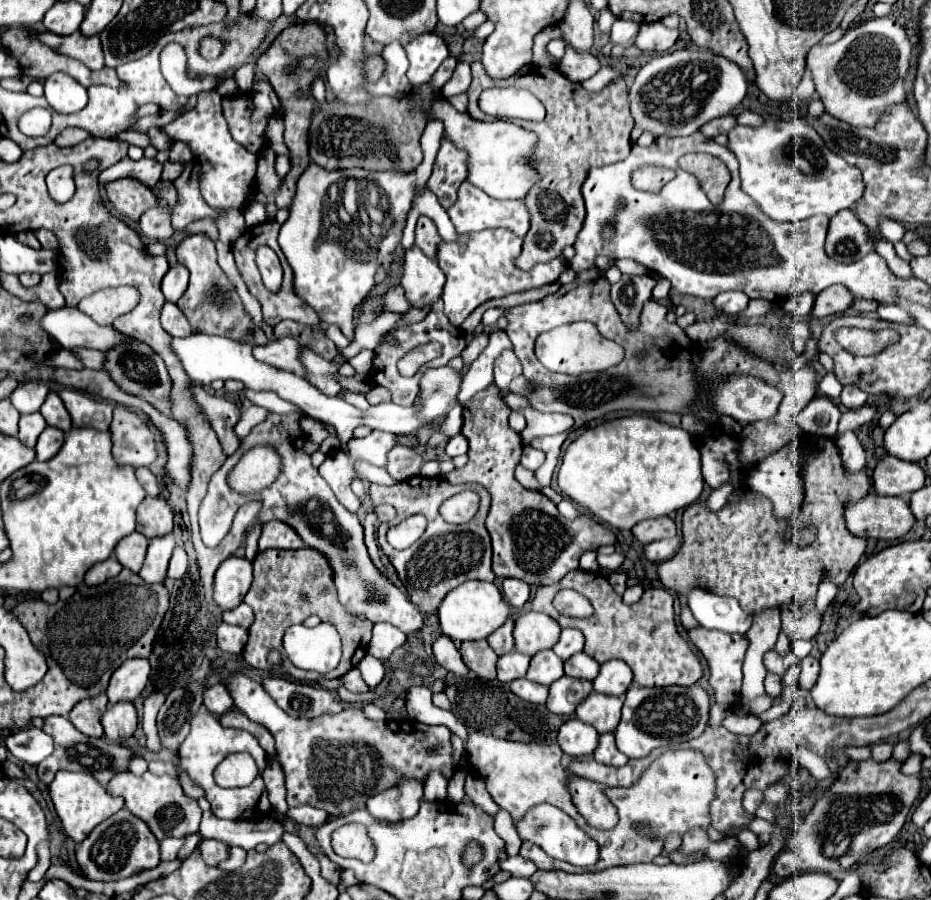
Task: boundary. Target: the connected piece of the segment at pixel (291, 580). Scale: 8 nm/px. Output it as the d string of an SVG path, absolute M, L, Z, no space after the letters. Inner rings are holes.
M311 547L285 551L285 549L267 549L257 553L253 561L253 583L245 595L245 603L255 611L255 621L249 627L249 641L243 651L243 659L261 671L271 673L267 663L269 649L283 651L283 633L295 623L303 623L309 615L317 615L323 621L331 623L343 641L343 659L341 665L326 675L327 679L341 677L353 669L367 652L371 639L373 623L366 619L353 617L337 599L337 589L333 583L333 569L323 553ZM301 593L307 593L307 601L301 599Z

